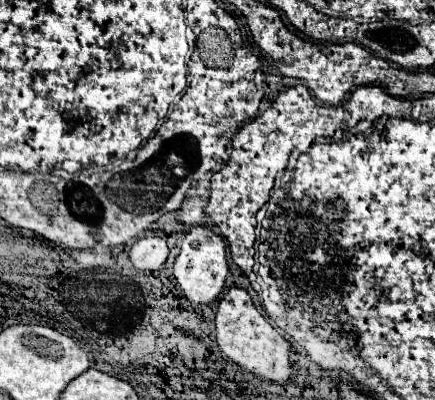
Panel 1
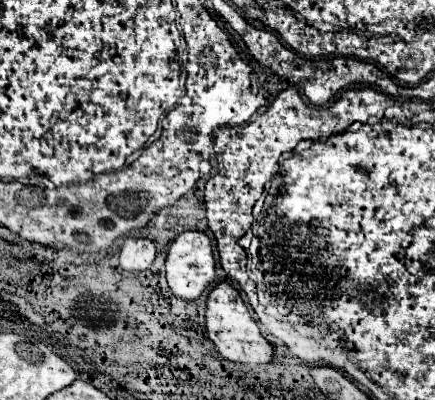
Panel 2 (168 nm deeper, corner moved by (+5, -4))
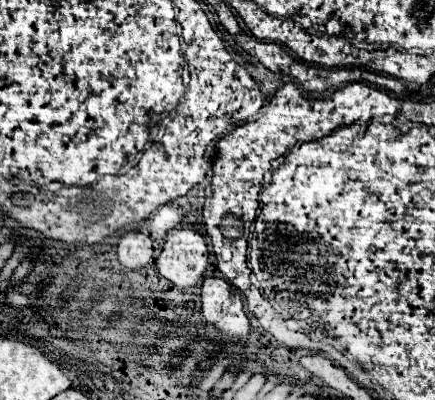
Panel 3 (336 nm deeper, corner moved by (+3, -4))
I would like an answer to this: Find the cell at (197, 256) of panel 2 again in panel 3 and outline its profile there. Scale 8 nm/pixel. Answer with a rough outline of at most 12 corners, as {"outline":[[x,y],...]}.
{"outline":[[172,229],[156,259],[180,289],[198,285],[208,245],[198,231]]}

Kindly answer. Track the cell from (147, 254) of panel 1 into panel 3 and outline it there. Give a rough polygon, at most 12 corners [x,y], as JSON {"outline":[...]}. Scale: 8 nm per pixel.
{"outline":[[128,231],[118,241],[118,261],[142,269],[154,257],[152,239]]}

